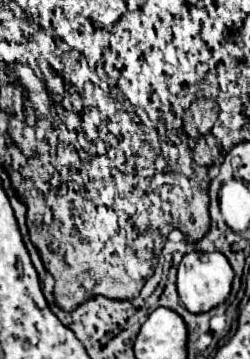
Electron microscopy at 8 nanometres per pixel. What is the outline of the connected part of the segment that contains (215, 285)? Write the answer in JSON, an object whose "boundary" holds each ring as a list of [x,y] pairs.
{"boundary":[[[192,251],[192,253],[186,253],[178,265],[178,293],[184,307],[192,313],[204,313],[224,303],[230,295],[232,279],[234,279],[234,271],[228,259],[220,251],[214,251],[214,253]]]}

